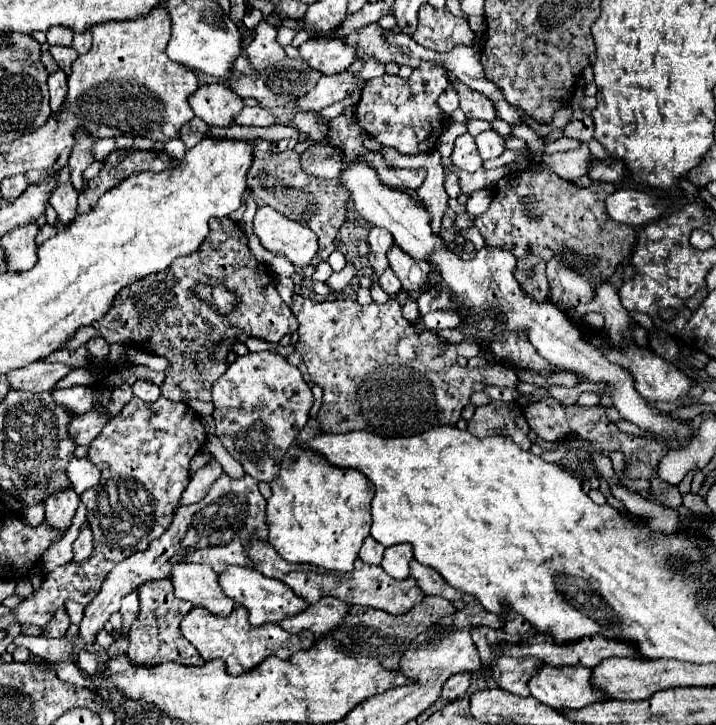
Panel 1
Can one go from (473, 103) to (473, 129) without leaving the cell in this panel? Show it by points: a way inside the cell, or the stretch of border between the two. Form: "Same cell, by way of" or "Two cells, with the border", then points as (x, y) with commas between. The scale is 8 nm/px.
Two cells, with the border (467, 121), (479, 119), (492, 123)

